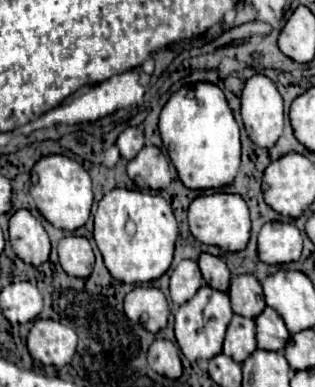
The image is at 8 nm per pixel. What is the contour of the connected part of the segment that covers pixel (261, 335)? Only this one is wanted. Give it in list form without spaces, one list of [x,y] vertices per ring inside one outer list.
[[[266,307],[254,321],[256,321],[258,349],[282,351],[286,341],[288,341],[288,337],[290,337],[282,317],[272,307]]]

